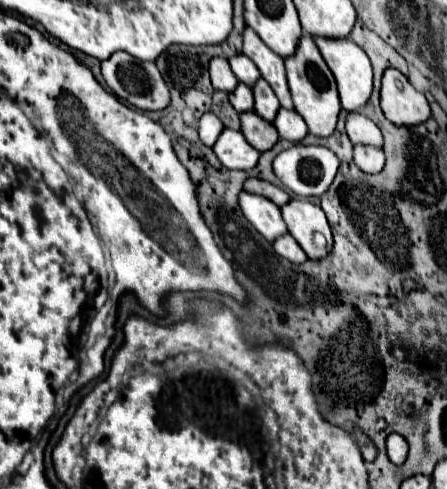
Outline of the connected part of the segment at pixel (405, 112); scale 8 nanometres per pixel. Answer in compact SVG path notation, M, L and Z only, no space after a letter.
M388 68L384 72L380 90L380 108L394 126L410 128L430 118L430 106L426 108L426 96L418 92L402 72L394 68Z

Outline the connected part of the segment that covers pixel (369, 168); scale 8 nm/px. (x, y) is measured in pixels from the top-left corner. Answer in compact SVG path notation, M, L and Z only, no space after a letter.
M354 146L354 164L366 174L378 174L384 168L384 152L380 148Z

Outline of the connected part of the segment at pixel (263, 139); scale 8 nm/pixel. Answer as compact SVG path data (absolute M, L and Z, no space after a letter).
M256 112L240 114L240 124L246 142L254 146L258 152L266 152L278 142L276 128L272 124L266 124L260 116L256 116Z

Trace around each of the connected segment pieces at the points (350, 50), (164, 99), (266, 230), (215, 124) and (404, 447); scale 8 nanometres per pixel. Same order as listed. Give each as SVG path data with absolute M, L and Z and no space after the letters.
M314 38L322 58L334 74L342 108L348 112L360 110L372 94L372 66L352 40Z
M116 52L114 56L102 62L102 76L118 98L140 110L164 110L170 104L170 90L154 62L142 62L126 52Z
M246 190L240 192L238 196L238 204L242 214L246 216L246 220L268 240L274 242L278 236L286 234L286 224L282 220L280 208L276 204L272 204L270 200L264 200L264 196L258 194L250 194Z
M206 112L202 118L200 118L200 124L198 124L198 134L200 134L200 140L206 144L206 146L214 146L214 142L218 140L218 136L222 134L222 122L218 120L218 116L214 116L212 112Z
M390 434L390 436L386 438L386 452L388 452L390 462L394 462L396 466L400 466L400 464L404 464L406 458L408 458L408 444L406 444L406 440L404 440L402 436Z

